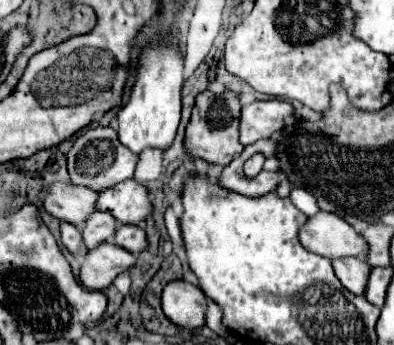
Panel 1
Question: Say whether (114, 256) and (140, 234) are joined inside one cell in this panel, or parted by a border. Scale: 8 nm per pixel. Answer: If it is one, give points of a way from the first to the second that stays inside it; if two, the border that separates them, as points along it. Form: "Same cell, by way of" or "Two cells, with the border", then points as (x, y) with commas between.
Two cells, with the border (112, 242), (114, 242), (117, 246), (124, 247), (125, 250), (131, 251), (135, 256), (138, 257)

